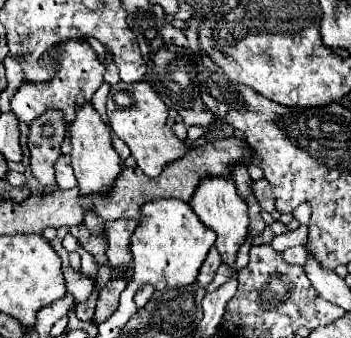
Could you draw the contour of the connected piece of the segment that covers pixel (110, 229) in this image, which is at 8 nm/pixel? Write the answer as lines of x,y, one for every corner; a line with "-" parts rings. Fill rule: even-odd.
114,220
106,222
106,258
108,264
102,264
98,268
98,286
102,288
114,270
122,270
122,274
128,274
128,268
132,264
132,254
130,254
130,242
132,234
138,222
134,220

